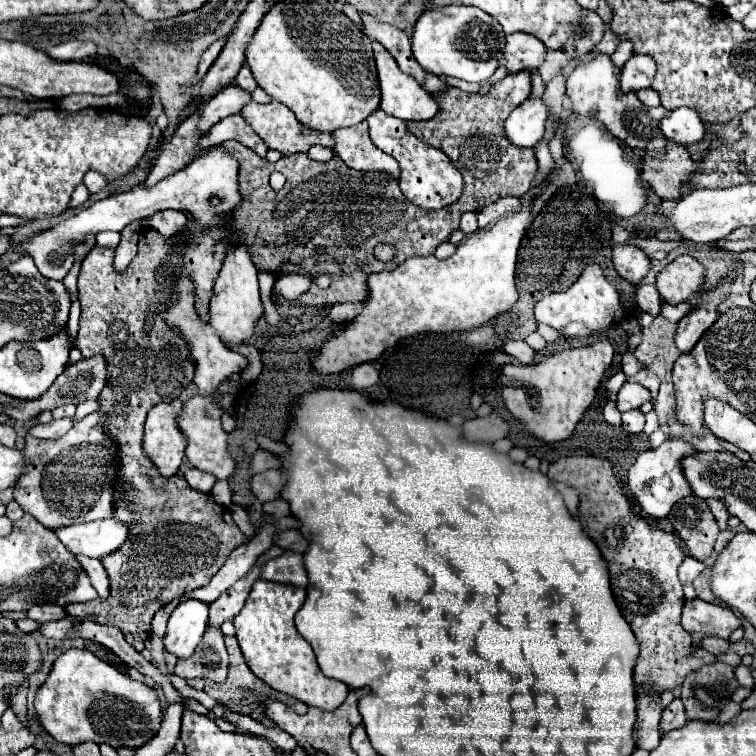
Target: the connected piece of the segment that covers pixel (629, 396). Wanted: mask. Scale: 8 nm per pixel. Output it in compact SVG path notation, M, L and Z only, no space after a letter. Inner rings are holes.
M626 381L622 385L622 389L618 391L616 405L618 405L620 411L630 411L630 409L638 409L642 403L646 403L650 399L652 399L652 395L650 395L650 391L646 387Z

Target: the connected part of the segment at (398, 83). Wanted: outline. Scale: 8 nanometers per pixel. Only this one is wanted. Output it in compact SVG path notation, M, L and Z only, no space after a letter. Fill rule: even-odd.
M372 41L372 49L374 49L374 61L376 61L376 69L378 69L378 79L380 79L380 91L382 91L382 97L380 97L380 109L392 117L398 117L398 119L404 119L404 121L422 121L422 119L430 119L438 113L438 103L434 101L434 97L422 89L414 77L402 73L396 65L396 61L392 59L392 55L378 43L378 41Z

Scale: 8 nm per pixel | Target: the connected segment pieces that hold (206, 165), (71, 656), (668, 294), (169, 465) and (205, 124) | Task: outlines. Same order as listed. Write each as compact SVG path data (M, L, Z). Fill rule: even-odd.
M212 149L212 151L196 157L184 171L178 171L176 175L162 179L152 189L138 187L134 191L104 197L104 199L92 203L90 207L70 215L66 221L54 225L52 229L40 231L40 233L16 243L14 249L20 255L30 255L44 277L62 281L74 263L76 245L80 245L86 235L96 235L100 231L118 231L120 233L128 223L140 219L140 217L152 215L156 211L162 211L162 209L188 211L190 215L194 215L198 219L200 225L216 225L216 223L222 223L226 213L230 209L234 209L238 203L240 203L238 163L232 155Z
M68 649L54 661L46 681L36 691L34 709L54 741L66 745L94 741L138 749L156 735L162 721L162 707L152 687L130 679L88 649Z
M678 255L656 277L656 287L664 303L686 302L703 290L706 269L692 255Z
M180 399L160 403L152 407L144 423L144 451L164 477L178 473L188 445L184 441L184 433L180 433L178 427L178 415L182 405L184 403Z
M238 85L224 87L208 103L204 103L202 121L200 121L198 129L200 131L208 131L220 119L224 119L228 115L234 115L234 113L240 113L240 109L244 105L248 105L248 101L252 101L252 93L248 93L246 89L240 89Z

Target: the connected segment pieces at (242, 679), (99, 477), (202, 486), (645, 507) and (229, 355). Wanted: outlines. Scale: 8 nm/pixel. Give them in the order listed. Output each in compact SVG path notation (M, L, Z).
M225 636L224 641L230 657L228 677L226 677L222 683L216 683L216 681L204 681L204 691L206 691L210 697L214 697L216 701L220 701L220 703L228 705L228 707L230 707L232 711L236 711L236 713L250 715L250 717L258 717L258 719L260 719L260 723L262 723L264 727L274 727L274 723L272 723L270 719L266 719L266 717L264 717L262 701L264 701L264 697L266 697L266 695L272 695L272 697L276 697L276 699L284 701L288 707L292 707L292 709L294 709L296 713L300 713L300 715L304 715L304 713L308 711L308 705L306 705L306 703L302 703L302 701L298 701L298 699L290 697L290 695L282 695L282 693L274 691L272 687L268 687L264 681L260 681L260 679L250 671L250 667L248 667L248 665L246 665L246 661L244 661L244 655L242 655L242 651L240 651L236 636Z
M94 411L94 413L90 413L90 415L86 415L84 419L80 419L64 437L60 437L60 439L54 439L54 441L44 441L44 439L32 439L30 435L26 435L26 439L28 439L28 457L34 461L38 455L40 455L40 465L44 465L46 467L46 471L40 471L40 475L22 475L20 477L20 481L16 483L16 487L14 487L14 499L18 501L18 505L28 513L28 515L32 515L32 517L36 517L36 521L40 521L46 529L60 529L60 527L68 527L68 525L76 525L76 523L84 523L84 521L96 521L96 519L106 519L106 517L112 517L114 515L114 511L116 511L116 499L114 499L114 483L118 481L118 473L120 473L120 461L118 461L118 449L120 449L120 443L114 439L114 437L110 437L108 435L108 429L106 429L106 425L108 425L108 419L106 419L106 413L104 411Z
M190 467L182 475L184 475L184 479L188 481L188 485L192 489L198 489L198 491L208 493L214 487L214 475L210 475L210 473L204 473L204 471L198 471L198 469Z
M668 439L658 449L648 449L640 453L638 459L632 463L632 467L628 469L626 483L644 515L654 519L664 519L676 501L690 495L690 485L684 479L682 467L680 467L680 459L690 453L696 453L696 449L690 443L682 439Z
M188 279L180 281L180 297L178 297L178 303L168 309L168 325L172 327L178 327L180 333L184 333L186 341L190 343L190 349L192 349L192 357L196 361L196 377L194 377L194 383L198 385L198 393L210 393L214 391L224 379L228 379L230 375L234 373L242 373L248 365L248 359L242 355L242 353L236 353L232 349L228 349L226 345L222 345L218 341L218 337L212 333L210 325L202 323L194 311L194 293L192 293L192 283Z

